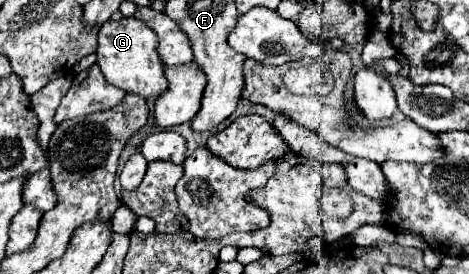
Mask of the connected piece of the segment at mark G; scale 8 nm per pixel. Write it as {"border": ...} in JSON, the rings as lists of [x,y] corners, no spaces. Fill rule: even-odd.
{"border":[[[120,19],[120,21],[106,21],[98,33],[98,65],[108,83],[124,89],[126,93],[142,95],[144,99],[156,99],[168,87],[164,77],[164,63],[156,53],[158,35],[150,31],[138,19]]]}

